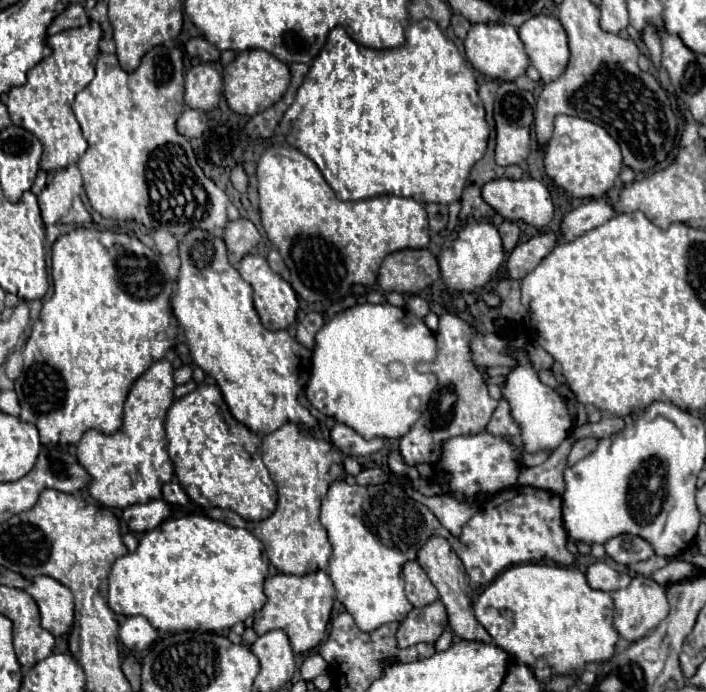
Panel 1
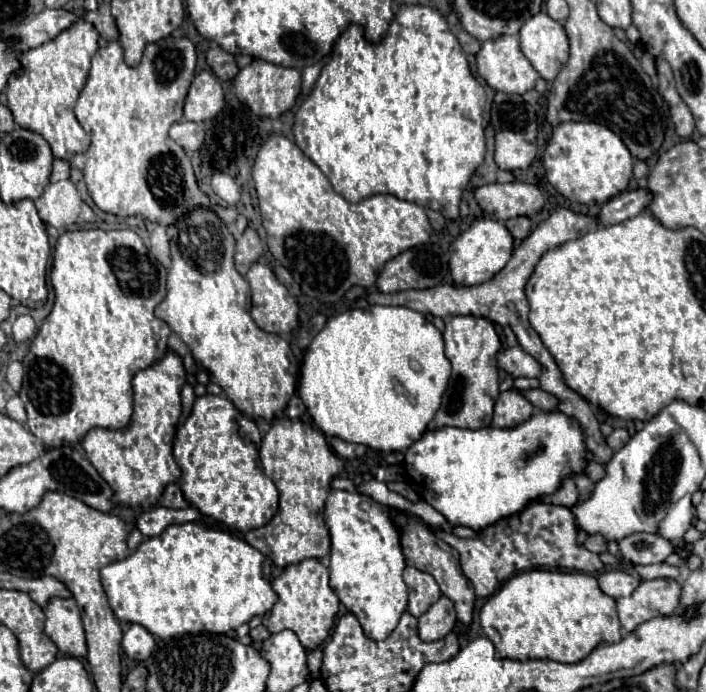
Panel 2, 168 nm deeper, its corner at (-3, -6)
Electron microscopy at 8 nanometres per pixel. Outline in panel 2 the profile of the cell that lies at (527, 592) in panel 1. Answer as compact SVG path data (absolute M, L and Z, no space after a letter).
M527 570L511 576L479 612L485 636L495 644L499 658L555 660L575 664L599 644L621 640L615 600L599 590L595 576L585 572Z

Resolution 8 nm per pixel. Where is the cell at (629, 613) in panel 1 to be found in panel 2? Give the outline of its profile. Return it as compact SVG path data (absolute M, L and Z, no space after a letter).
M643 580L631 596L617 598L621 628L633 632L651 618L675 614L679 610L679 594L681 584L675 580Z

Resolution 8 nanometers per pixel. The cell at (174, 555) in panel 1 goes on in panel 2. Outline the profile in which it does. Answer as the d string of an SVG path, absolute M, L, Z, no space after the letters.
M201 522L173 524L163 534L147 538L129 558L107 564L101 570L101 580L117 619L141 624L161 640L199 632L225 634L253 616L263 616L277 602L277 594L271 588L271 561L243 538L213 530Z

